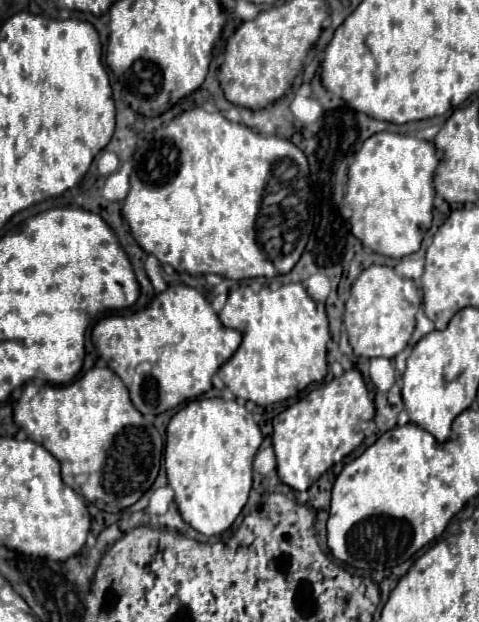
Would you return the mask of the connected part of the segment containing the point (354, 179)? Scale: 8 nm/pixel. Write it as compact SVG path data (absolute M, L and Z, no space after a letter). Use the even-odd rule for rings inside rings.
M379 132L363 142L349 168L345 200L353 210L351 232L365 248L395 260L419 250L433 220L433 176L437 166L435 146L415 136Z

